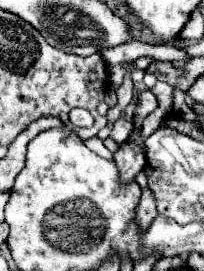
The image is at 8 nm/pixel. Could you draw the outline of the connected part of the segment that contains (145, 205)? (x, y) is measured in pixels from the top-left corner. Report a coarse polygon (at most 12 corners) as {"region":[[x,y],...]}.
{"region":[[144,187],[138,207],[138,223],[148,229],[154,221],[156,199],[150,187]]}

